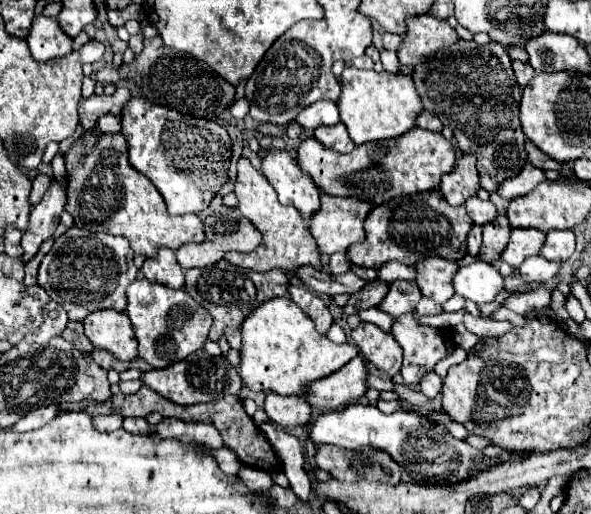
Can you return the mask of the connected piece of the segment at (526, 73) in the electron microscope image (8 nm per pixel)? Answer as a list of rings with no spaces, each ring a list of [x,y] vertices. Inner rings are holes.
[[[513,61],[513,71],[515,71],[517,83],[519,83],[521,89],[523,89],[523,87],[531,81],[531,77],[535,75],[535,71],[531,69],[531,65],[529,65],[529,63],[521,63],[521,61]]]

